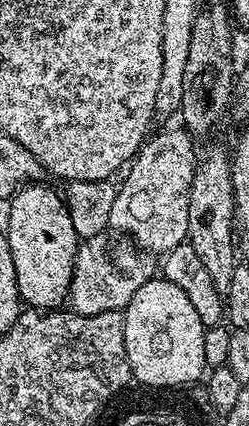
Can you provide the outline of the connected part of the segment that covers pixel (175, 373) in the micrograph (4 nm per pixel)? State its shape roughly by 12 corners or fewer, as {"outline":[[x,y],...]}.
{"outline":[[153,277],[123,336],[140,379],[197,384],[205,328],[177,285]]}

